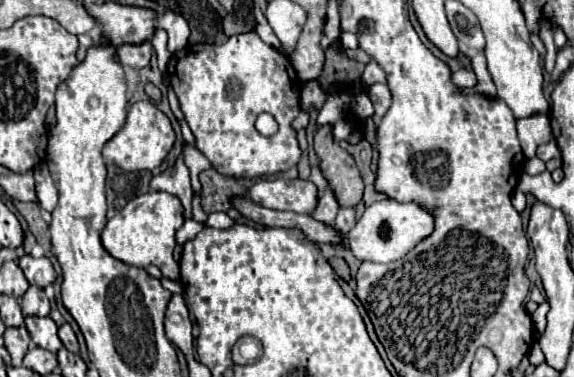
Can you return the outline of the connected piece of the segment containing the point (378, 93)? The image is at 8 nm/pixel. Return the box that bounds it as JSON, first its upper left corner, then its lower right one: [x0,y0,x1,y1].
[369,84,391,124]

